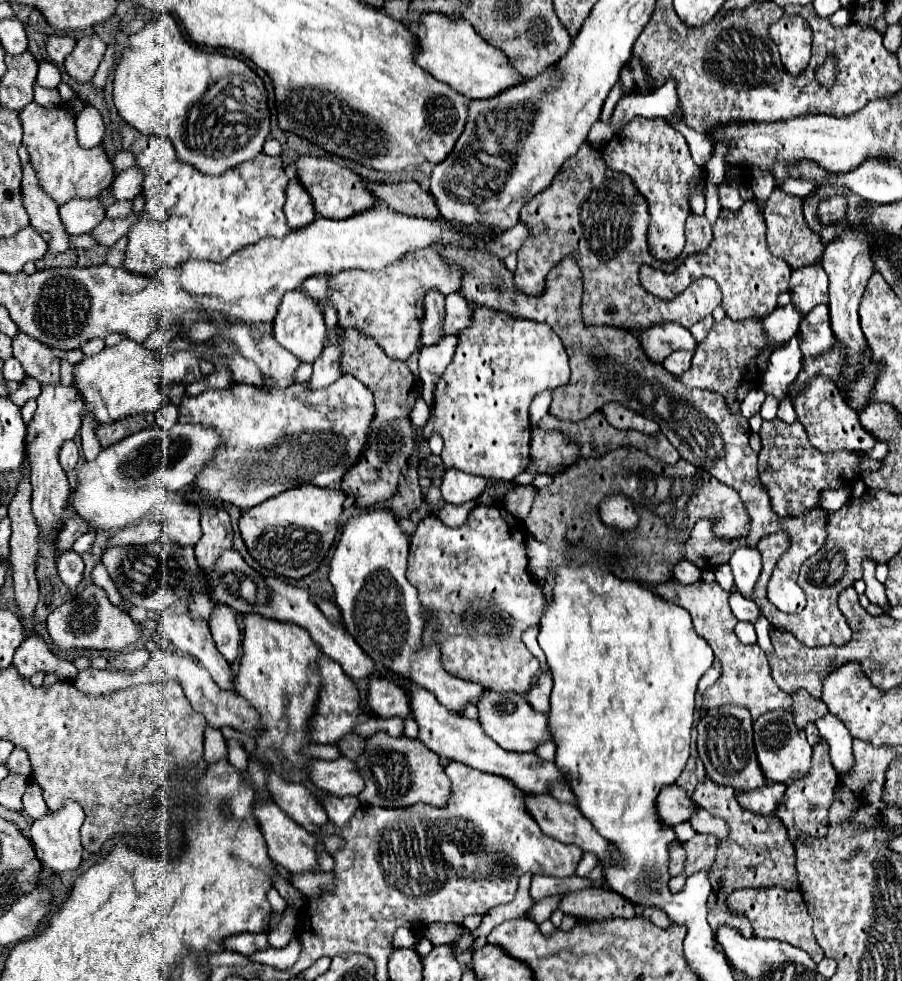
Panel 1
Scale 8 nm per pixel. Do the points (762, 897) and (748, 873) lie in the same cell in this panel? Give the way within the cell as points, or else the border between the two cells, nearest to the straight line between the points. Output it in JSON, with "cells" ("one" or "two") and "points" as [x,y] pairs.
{"cells":"two","points":[[754,936],[748,917],[731,913],[731,909],[728,908],[727,897],[729,893],[739,889],[763,887],[782,887],[788,890],[799,889]]}

